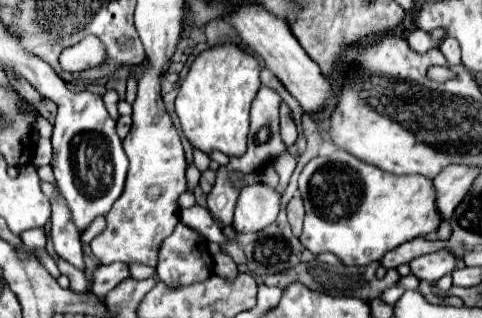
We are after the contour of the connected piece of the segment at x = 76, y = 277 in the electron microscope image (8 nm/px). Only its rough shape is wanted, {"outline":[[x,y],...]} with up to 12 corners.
{"outline":[[58,257],[58,269],[70,279],[70,289],[84,293],[88,281],[84,271]]}

